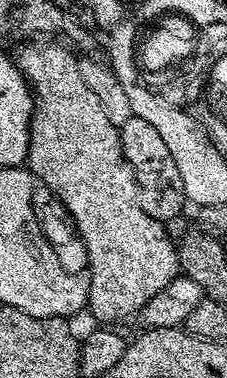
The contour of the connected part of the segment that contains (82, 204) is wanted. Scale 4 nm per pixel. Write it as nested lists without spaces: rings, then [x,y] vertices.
[[[102,102],[97,104],[34,104],[27,167],[64,203],[72,215],[84,252],[88,255],[87,311],[104,326],[116,326],[119,320],[128,320],[139,314],[150,298],[165,290],[180,269],[177,245],[164,233],[165,225],[142,210],[135,171],[123,154],[120,129],[110,124]]]

